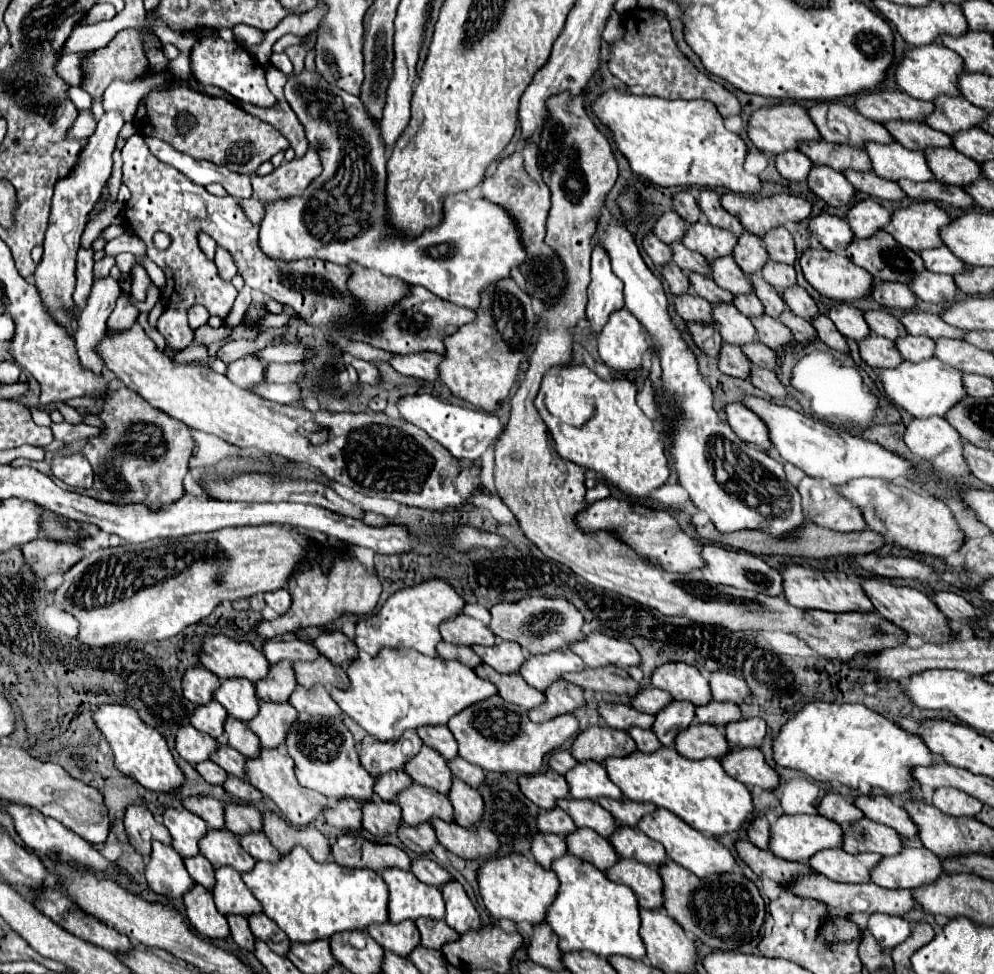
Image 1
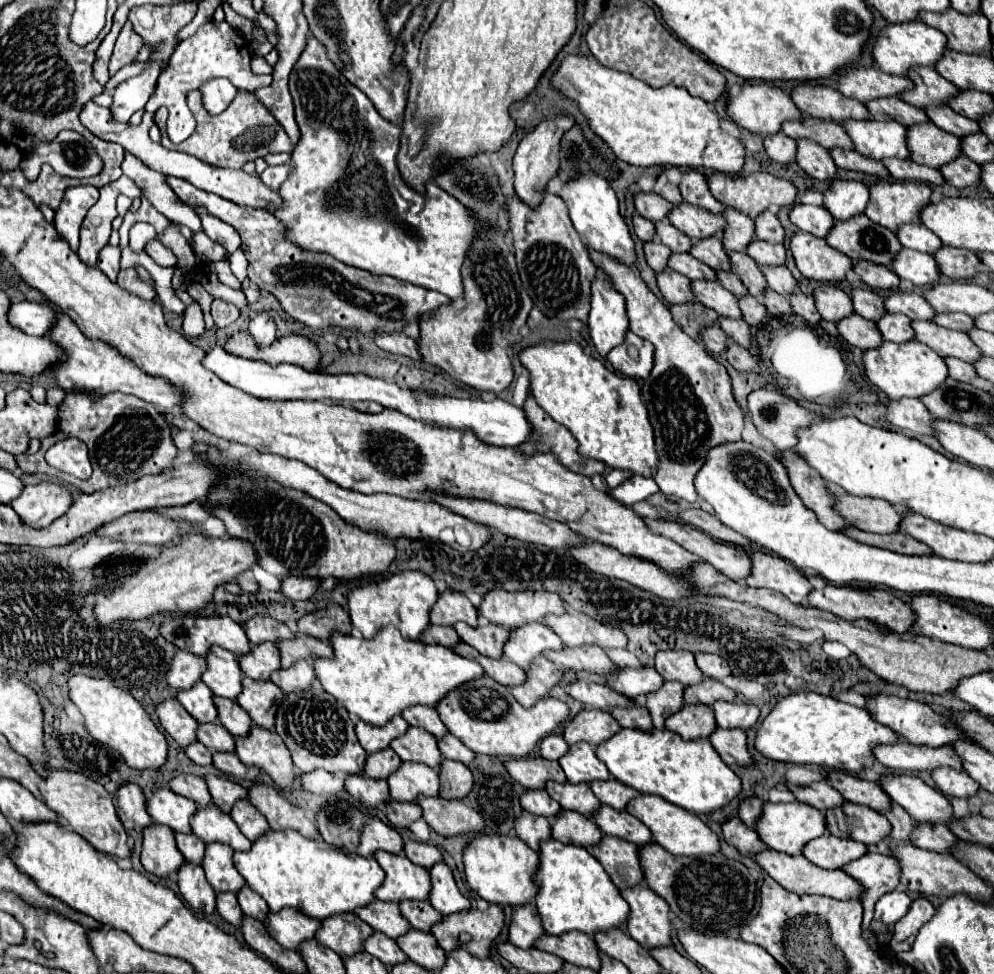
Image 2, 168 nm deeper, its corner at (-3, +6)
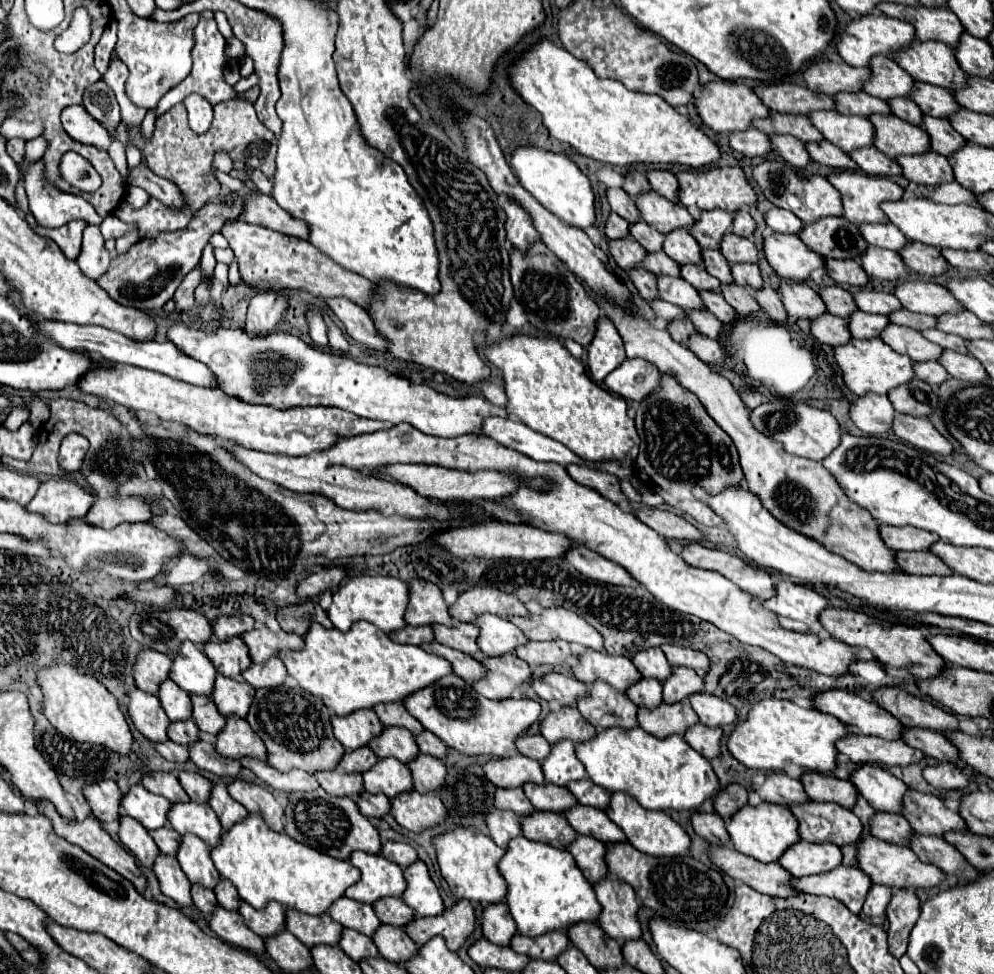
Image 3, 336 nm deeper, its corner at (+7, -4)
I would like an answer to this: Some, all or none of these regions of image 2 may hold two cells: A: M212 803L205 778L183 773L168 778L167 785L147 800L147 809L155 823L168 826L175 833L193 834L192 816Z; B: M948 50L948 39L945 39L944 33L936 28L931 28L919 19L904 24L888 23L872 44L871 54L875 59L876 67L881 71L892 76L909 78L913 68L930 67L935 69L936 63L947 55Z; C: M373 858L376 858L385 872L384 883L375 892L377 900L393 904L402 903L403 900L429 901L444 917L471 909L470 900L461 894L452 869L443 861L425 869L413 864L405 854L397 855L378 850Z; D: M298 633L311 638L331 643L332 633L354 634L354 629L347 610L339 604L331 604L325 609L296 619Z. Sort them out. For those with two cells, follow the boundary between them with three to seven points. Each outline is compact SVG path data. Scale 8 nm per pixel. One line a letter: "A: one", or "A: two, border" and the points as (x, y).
A: two, border (166, 785), (176, 793), (188, 797), (199, 807)
B: one
C: two, border (429, 869), (428, 875), (431, 888), (428, 892), (428, 900)
D: one

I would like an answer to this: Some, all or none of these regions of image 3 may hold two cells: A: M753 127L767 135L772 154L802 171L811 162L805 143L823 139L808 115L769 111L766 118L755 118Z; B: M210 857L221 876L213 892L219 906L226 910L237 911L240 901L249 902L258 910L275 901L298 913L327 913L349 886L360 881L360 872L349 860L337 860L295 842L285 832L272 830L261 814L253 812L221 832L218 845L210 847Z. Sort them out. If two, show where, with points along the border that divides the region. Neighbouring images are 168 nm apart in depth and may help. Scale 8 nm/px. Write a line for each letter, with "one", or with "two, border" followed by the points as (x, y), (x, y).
A: two, border (767, 135), (777, 133), (793, 134), (804, 143)
B: two, border (221, 878), (225, 877), (233, 885), (241, 900)

